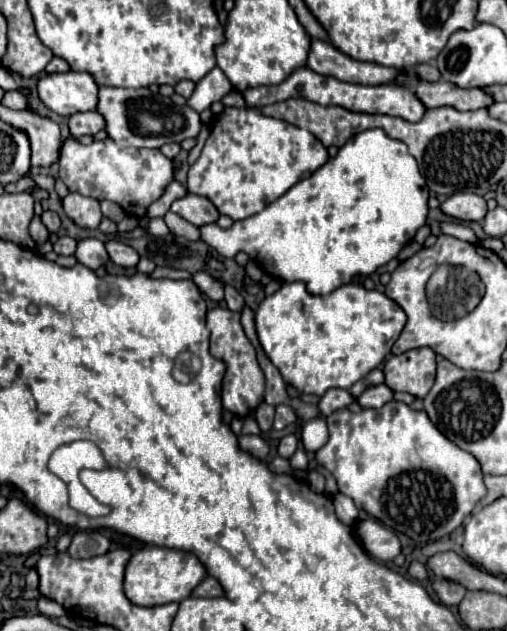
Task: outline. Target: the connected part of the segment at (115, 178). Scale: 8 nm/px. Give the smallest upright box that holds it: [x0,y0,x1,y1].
[60,138,174,218]

